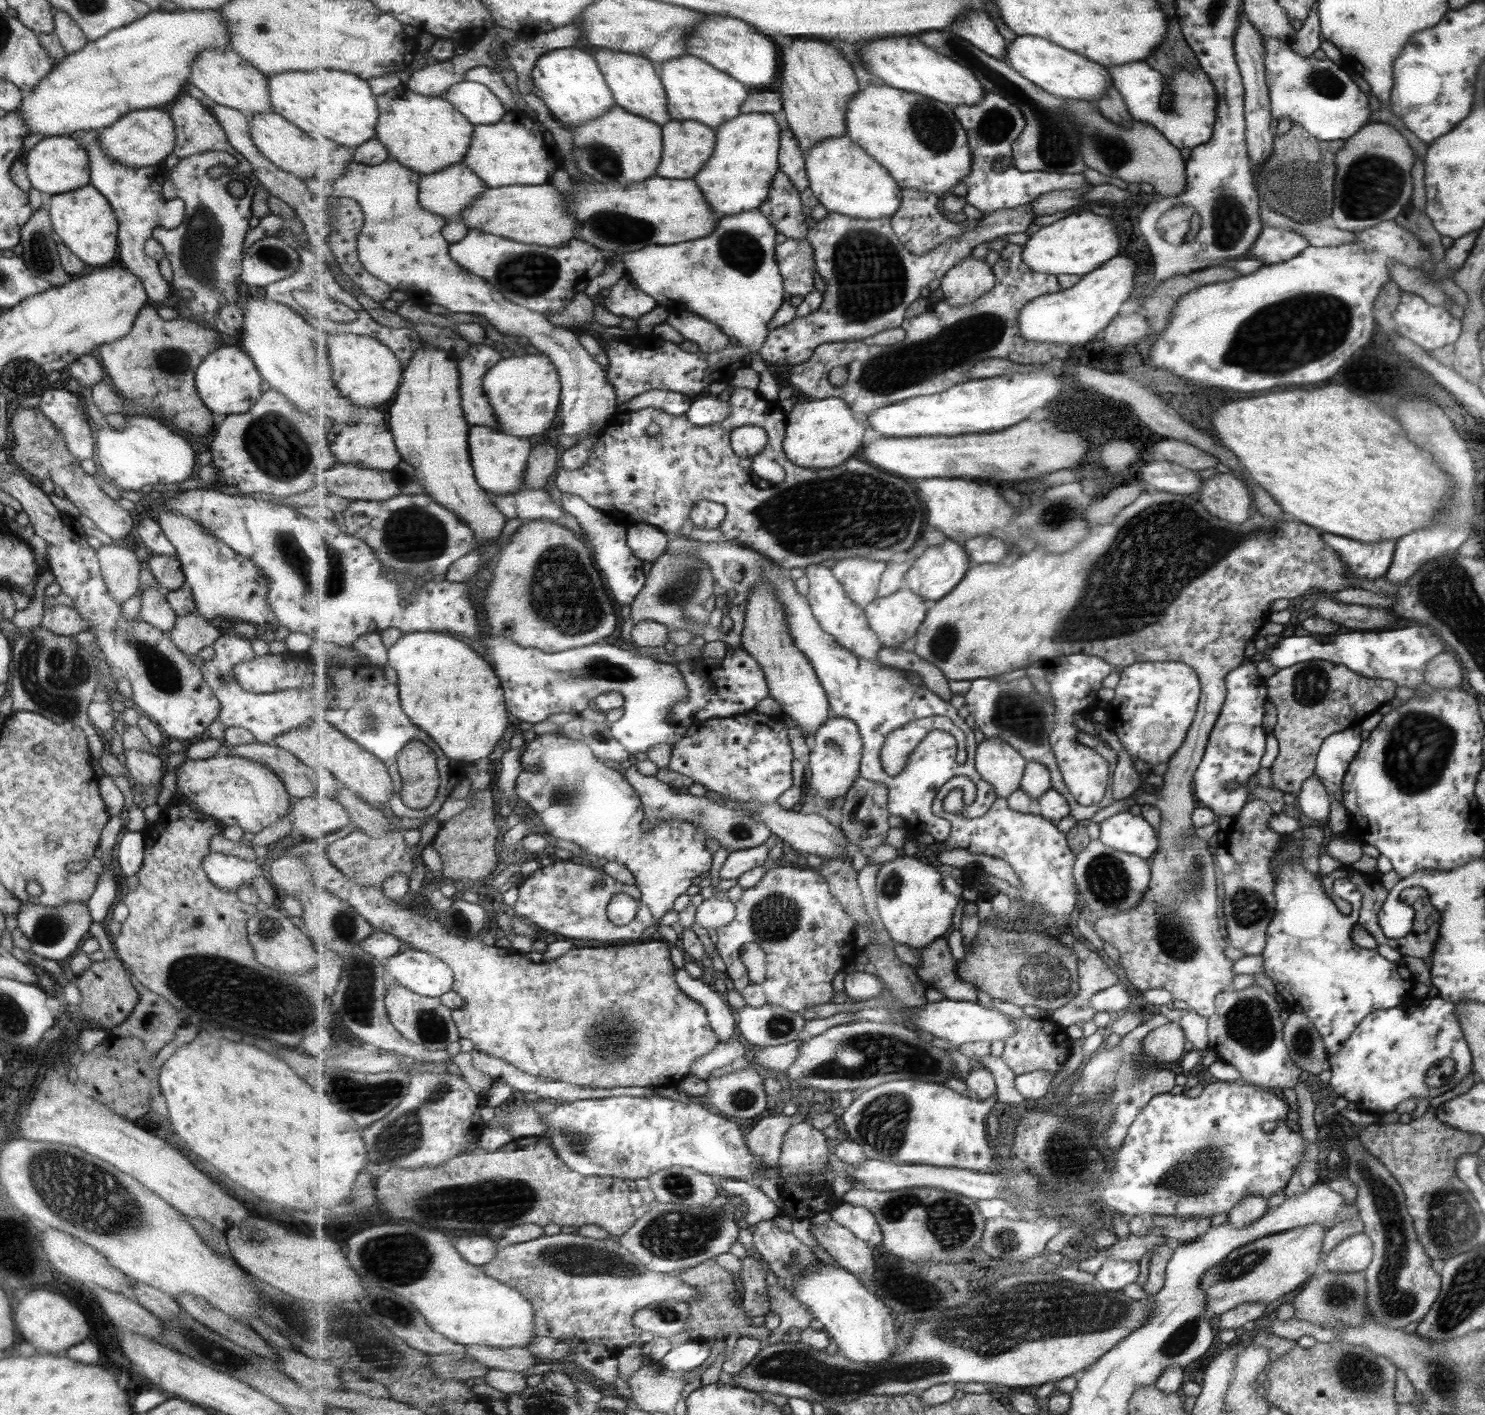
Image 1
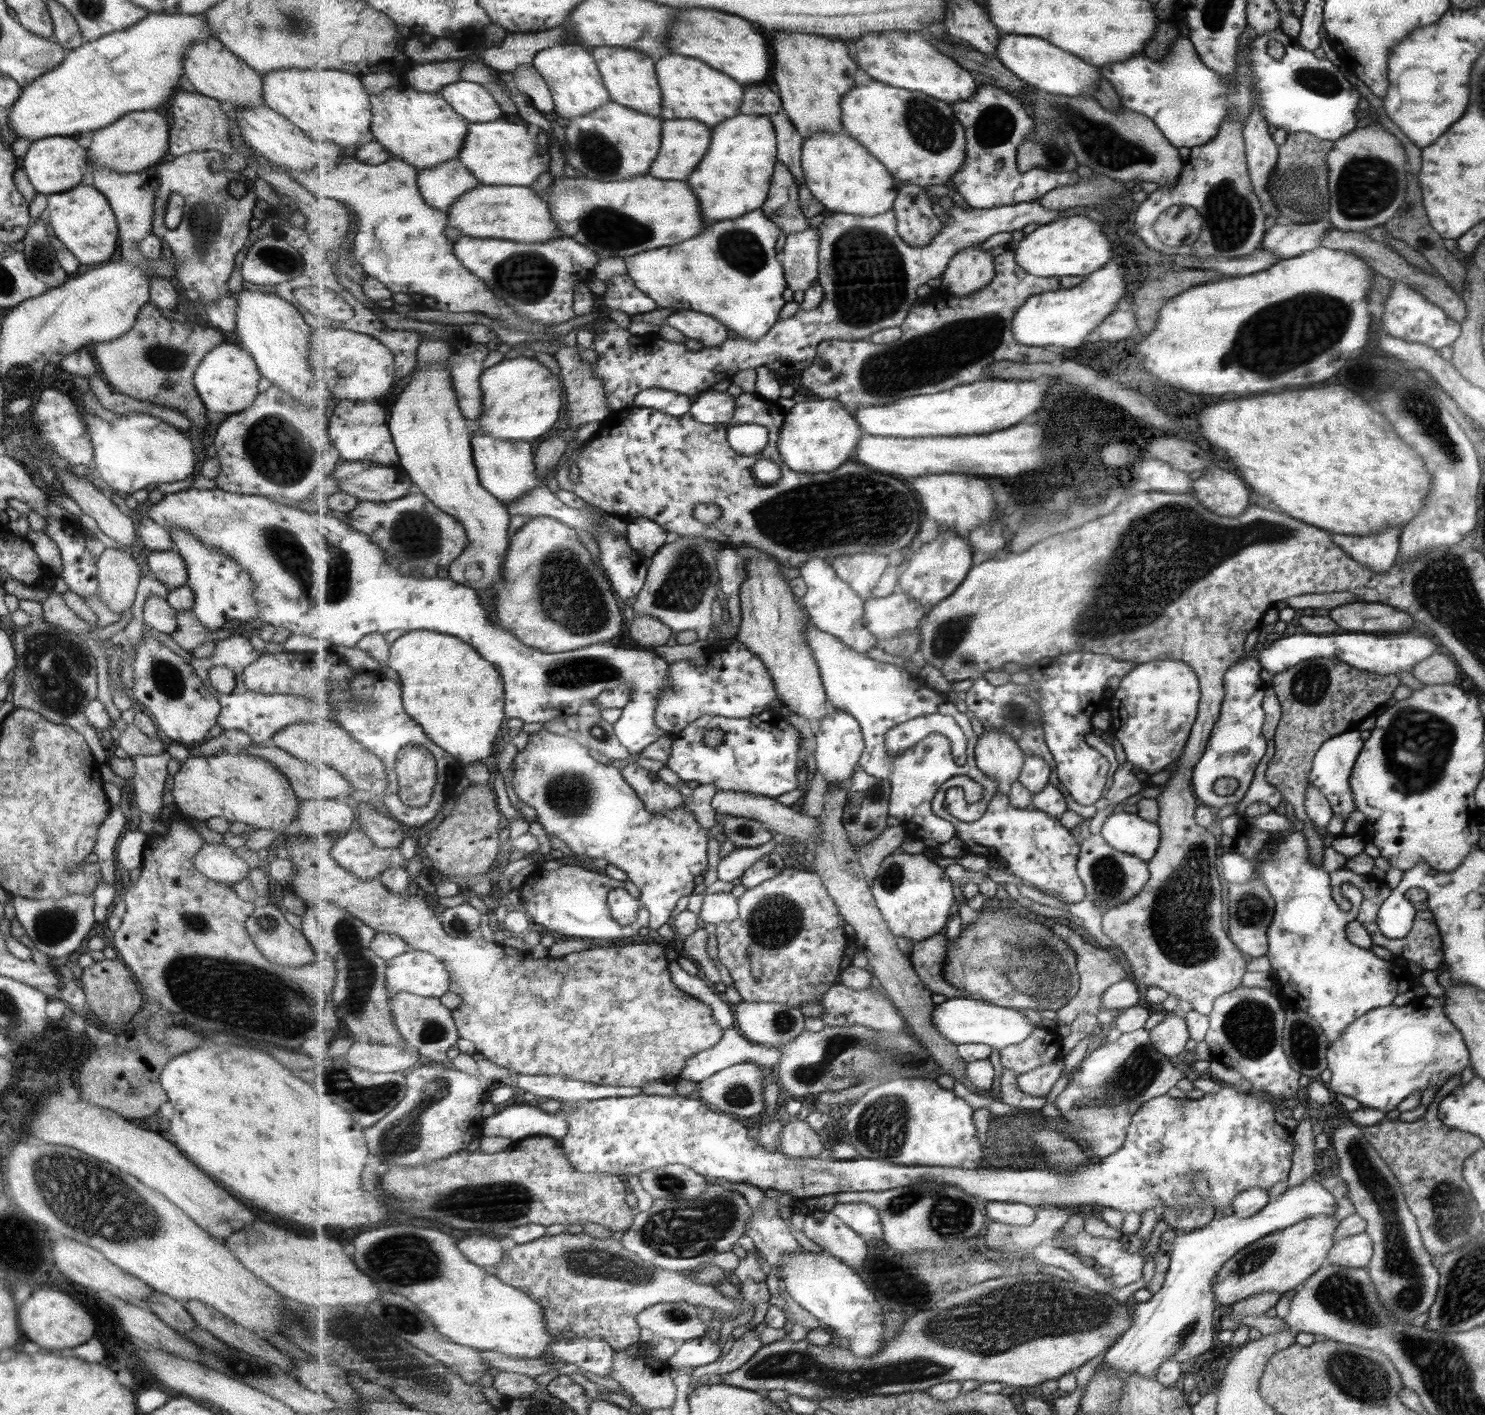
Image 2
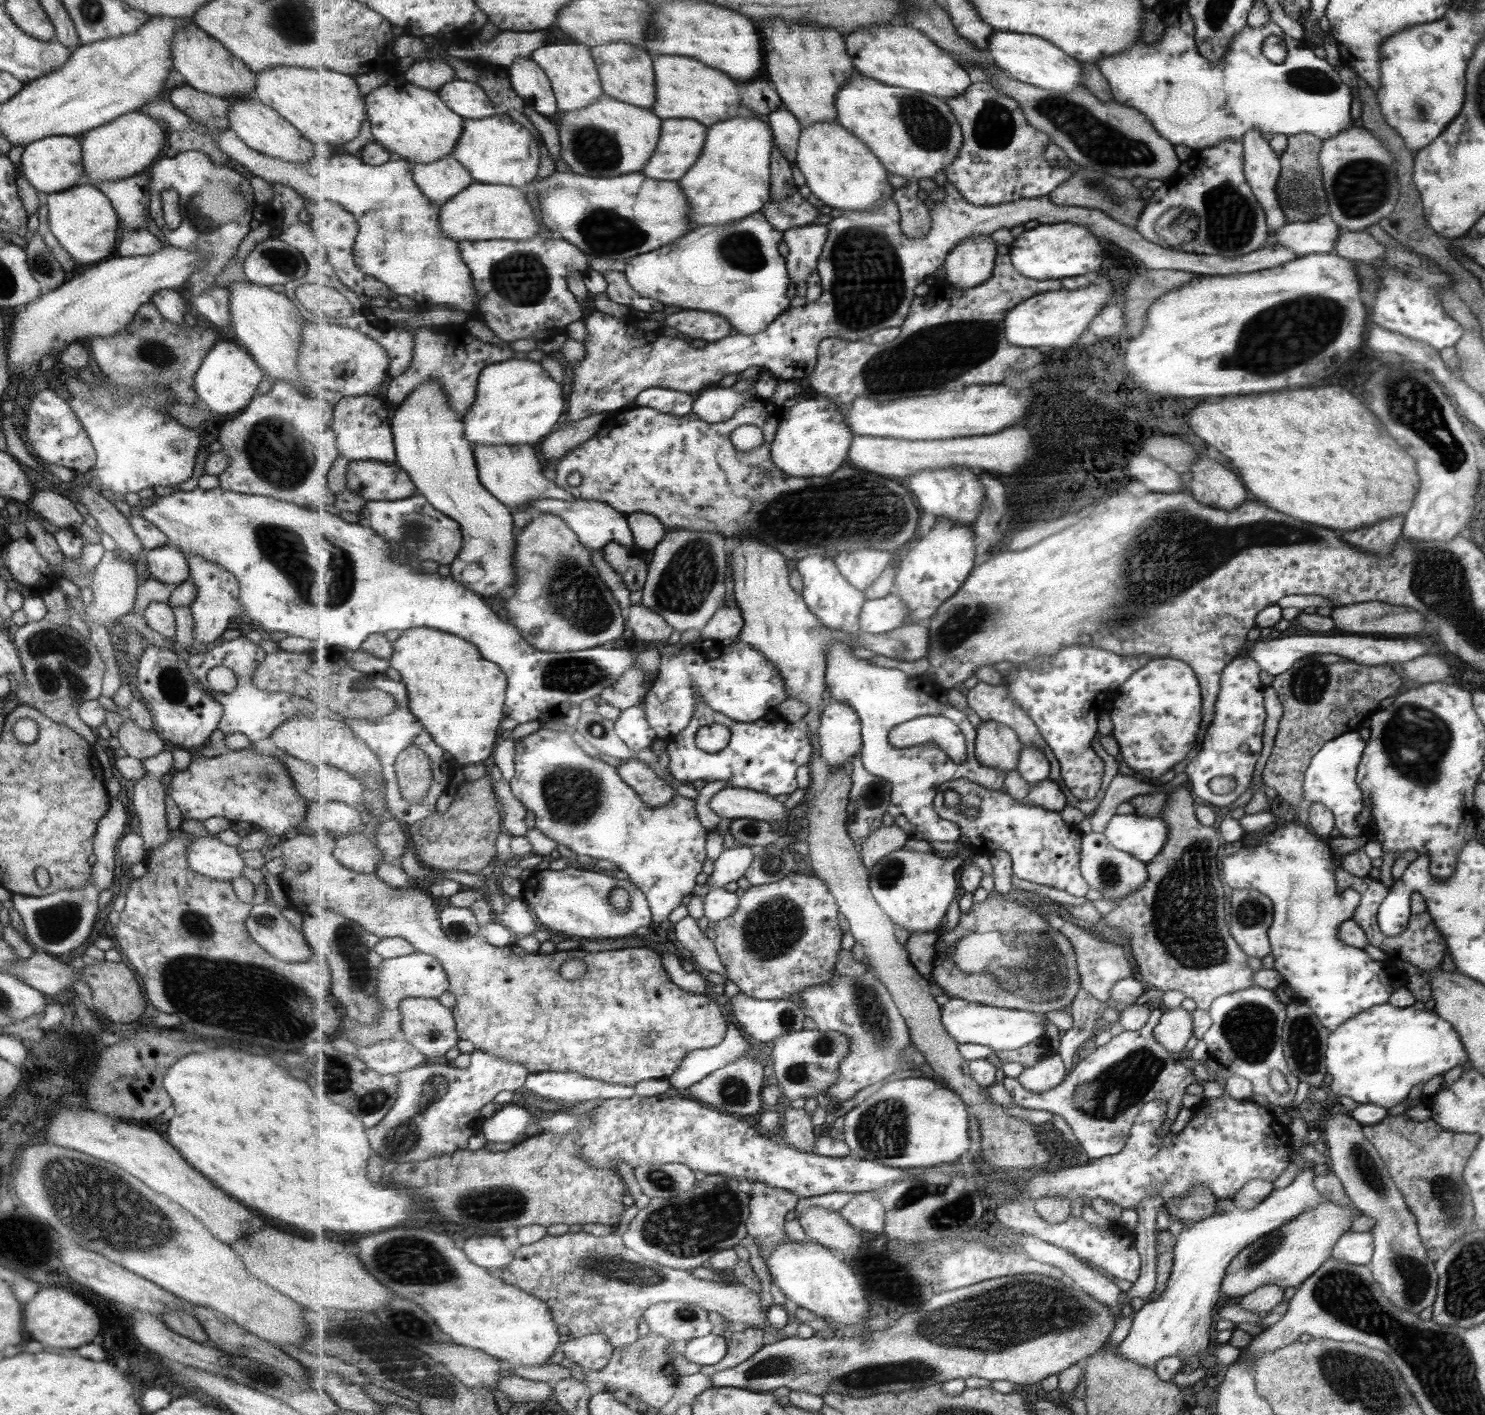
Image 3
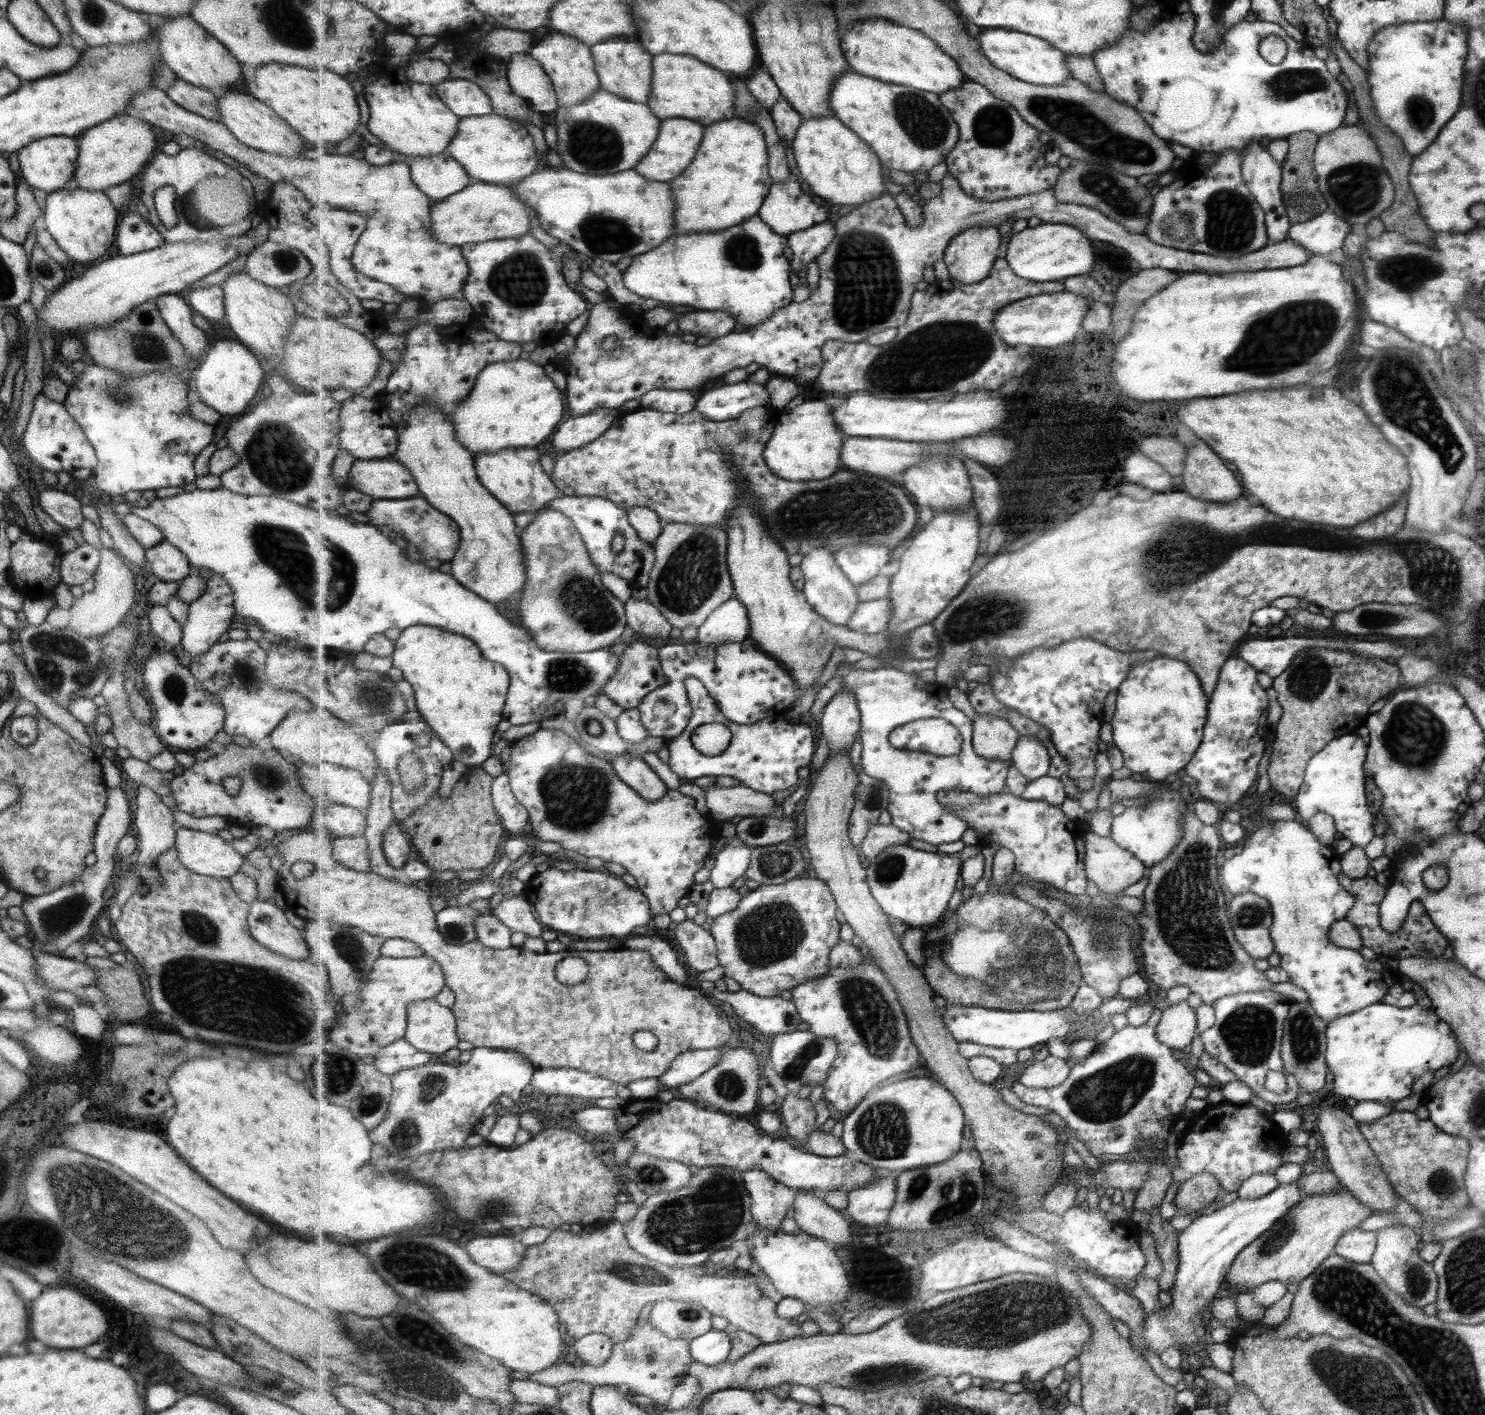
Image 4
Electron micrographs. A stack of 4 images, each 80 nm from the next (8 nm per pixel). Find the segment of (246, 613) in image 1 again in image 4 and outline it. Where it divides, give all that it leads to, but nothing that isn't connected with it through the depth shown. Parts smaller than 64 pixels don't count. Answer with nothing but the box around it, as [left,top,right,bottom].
[180,569,234,659]

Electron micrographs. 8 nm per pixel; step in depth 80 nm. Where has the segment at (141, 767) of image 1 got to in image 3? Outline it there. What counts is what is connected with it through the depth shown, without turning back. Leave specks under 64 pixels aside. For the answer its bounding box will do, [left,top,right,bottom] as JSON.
[131,750,172,856]

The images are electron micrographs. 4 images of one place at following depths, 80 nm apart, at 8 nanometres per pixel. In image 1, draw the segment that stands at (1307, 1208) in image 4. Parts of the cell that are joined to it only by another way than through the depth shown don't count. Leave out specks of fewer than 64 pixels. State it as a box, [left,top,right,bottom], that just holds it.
[1198,1225,1326,1316]

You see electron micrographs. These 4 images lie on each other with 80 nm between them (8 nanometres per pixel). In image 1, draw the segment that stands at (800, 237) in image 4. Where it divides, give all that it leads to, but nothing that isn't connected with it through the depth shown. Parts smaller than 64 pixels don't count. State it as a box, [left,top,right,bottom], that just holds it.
[777,239,815,300]

